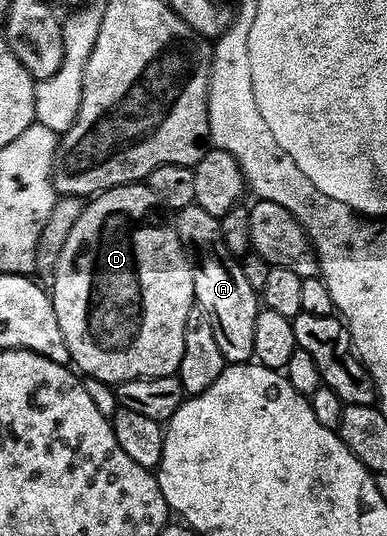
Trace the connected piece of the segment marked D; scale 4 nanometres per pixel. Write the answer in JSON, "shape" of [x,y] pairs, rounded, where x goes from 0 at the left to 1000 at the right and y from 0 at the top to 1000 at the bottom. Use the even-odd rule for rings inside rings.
{"shape":[[[370,340],[289,349],[279,356],[258,358],[235,375],[220,377],[212,405],[202,405],[202,412],[191,412],[191,427],[181,427],[181,435],[171,442],[171,457],[160,463],[160,479],[150,479],[145,506],[129,522],[129,549],[140,584],[150,591],[150,606],[160,606],[160,629],[171,629],[176,668],[191,679],[199,694],[214,696],[225,705],[248,705],[282,718],[339,707],[429,703],[463,694],[470,674],[470,644],[481,621],[481,591],[491,591],[491,576],[506,563],[501,517],[486,493],[486,472],[465,455],[447,410],[426,399],[398,358]]]}

